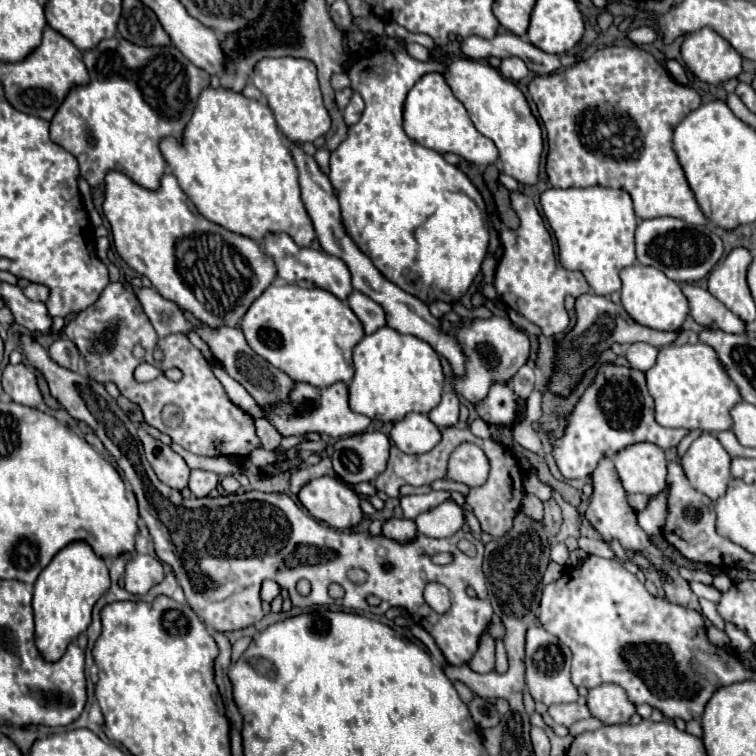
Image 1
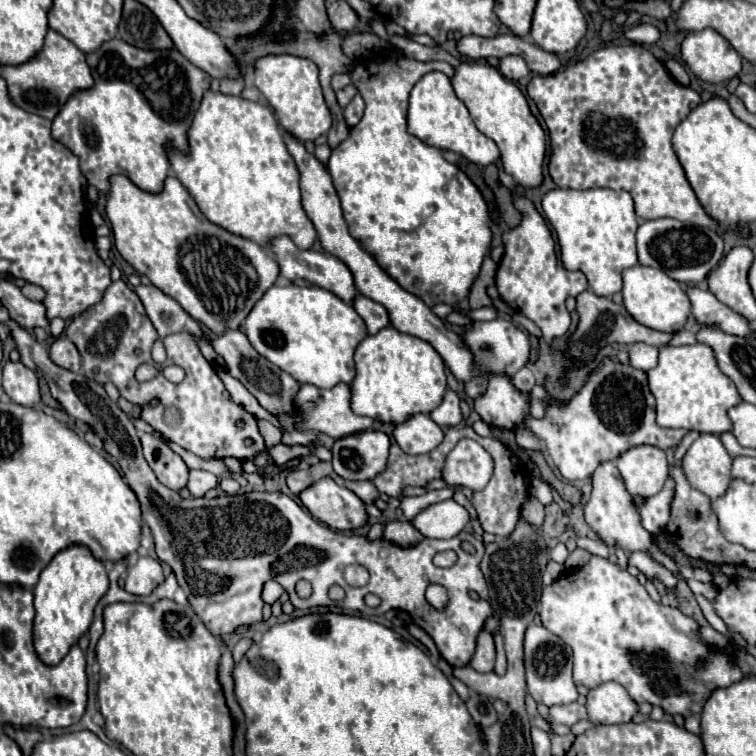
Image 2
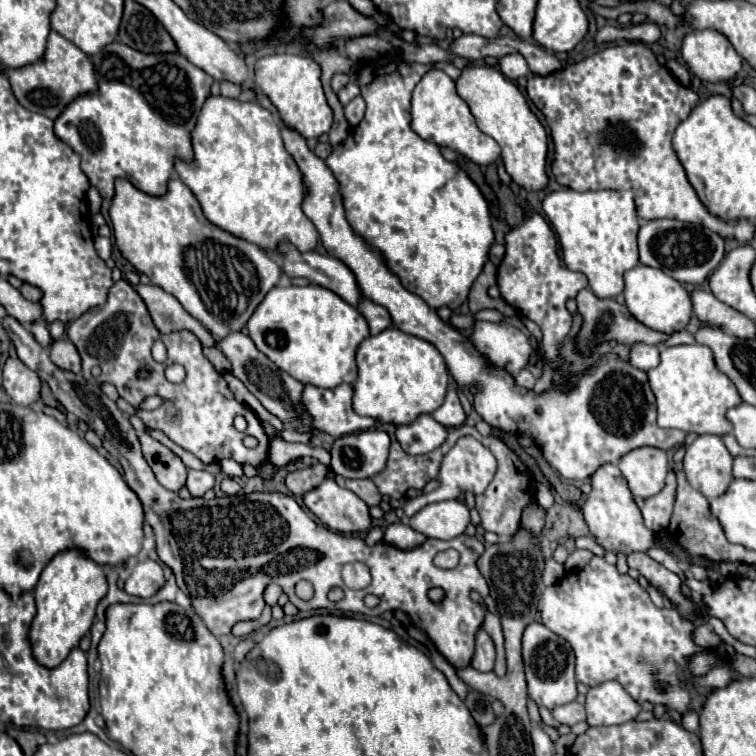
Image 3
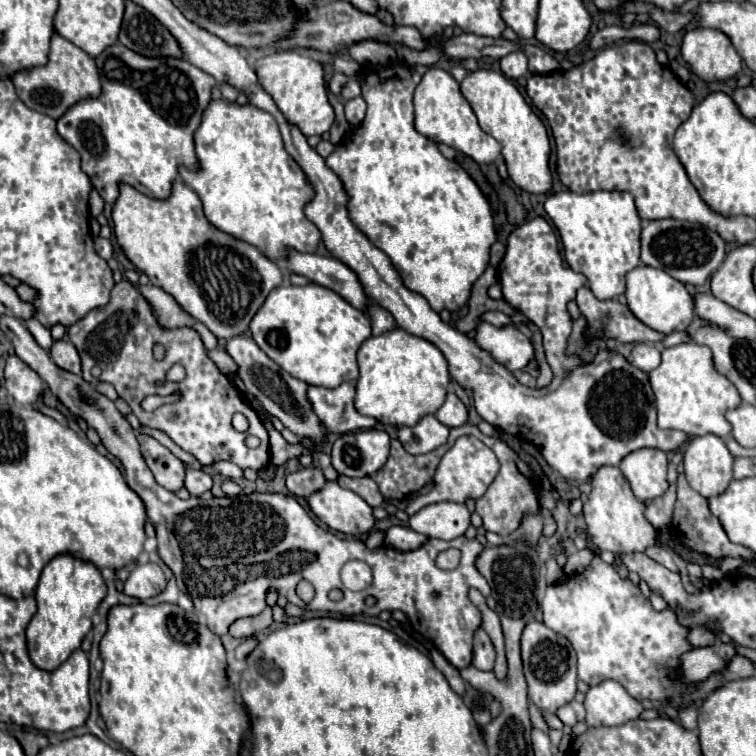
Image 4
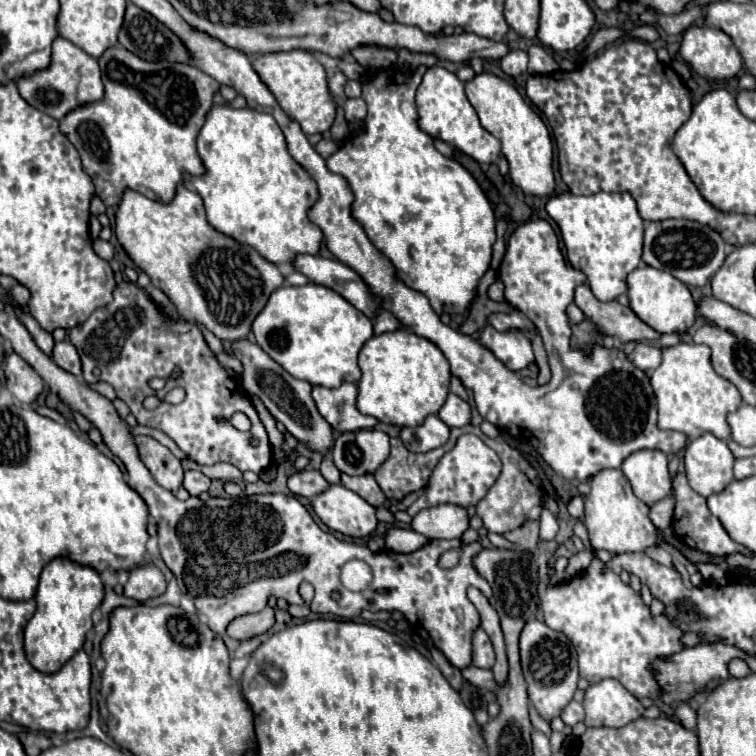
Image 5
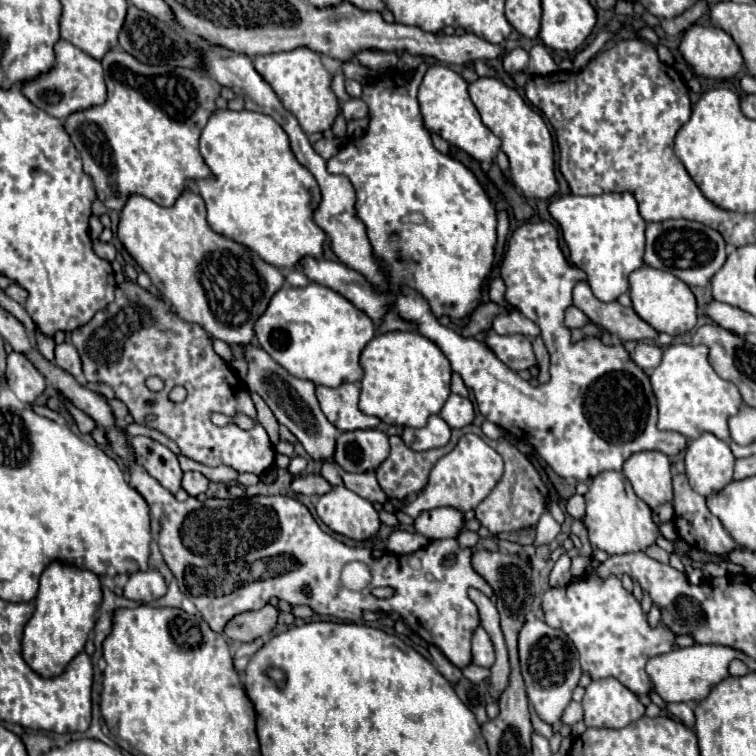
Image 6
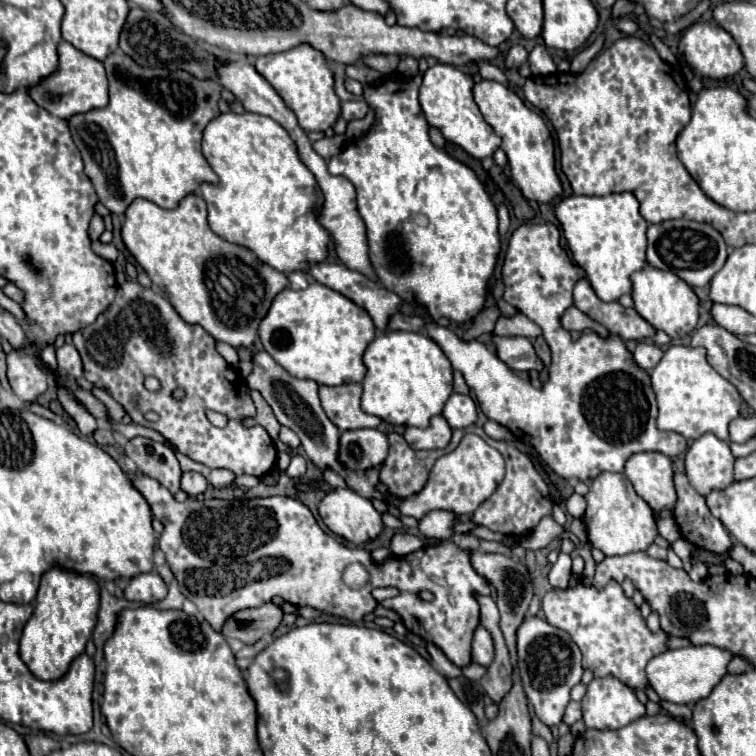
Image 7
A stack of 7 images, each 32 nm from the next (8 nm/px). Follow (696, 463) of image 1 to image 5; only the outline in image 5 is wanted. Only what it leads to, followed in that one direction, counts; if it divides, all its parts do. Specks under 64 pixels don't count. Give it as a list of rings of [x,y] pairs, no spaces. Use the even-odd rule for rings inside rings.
[[[702,434],[686,446],[686,476],[700,496],[722,492],[732,482],[734,456],[728,444],[714,434]]]

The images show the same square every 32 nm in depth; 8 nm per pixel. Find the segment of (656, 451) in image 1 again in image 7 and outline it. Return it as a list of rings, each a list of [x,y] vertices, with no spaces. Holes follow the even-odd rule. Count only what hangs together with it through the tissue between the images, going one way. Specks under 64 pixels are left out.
[[[660,452],[634,454],[628,460],[624,474],[634,484],[638,496],[642,496],[654,512],[674,510],[676,506],[674,470],[672,460],[668,456]]]

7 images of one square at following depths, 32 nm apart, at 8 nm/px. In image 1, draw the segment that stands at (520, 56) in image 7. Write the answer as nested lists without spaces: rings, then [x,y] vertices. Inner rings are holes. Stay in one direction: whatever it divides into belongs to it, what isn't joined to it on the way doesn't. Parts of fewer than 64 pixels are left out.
[[[510,56],[510,58],[504,58],[502,64],[500,64],[500,72],[508,78],[508,80],[522,80],[528,76],[528,68],[524,64],[522,58],[516,58],[516,56]]]

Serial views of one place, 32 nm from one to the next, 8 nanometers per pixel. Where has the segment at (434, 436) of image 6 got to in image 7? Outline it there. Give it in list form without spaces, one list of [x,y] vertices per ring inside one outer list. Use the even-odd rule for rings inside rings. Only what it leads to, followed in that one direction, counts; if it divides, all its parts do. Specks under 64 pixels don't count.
[[[434,416],[428,428],[406,428],[404,438],[414,450],[446,448],[452,438],[452,428],[444,416]]]

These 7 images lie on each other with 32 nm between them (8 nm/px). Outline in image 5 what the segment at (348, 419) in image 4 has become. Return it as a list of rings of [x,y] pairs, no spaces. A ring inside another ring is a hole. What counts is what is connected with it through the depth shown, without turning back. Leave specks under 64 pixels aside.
[[[344,382],[340,388],[314,386],[312,396],[316,400],[320,414],[338,432],[354,432],[362,428],[374,428],[378,424],[374,416],[364,416],[356,408],[358,384]]]

